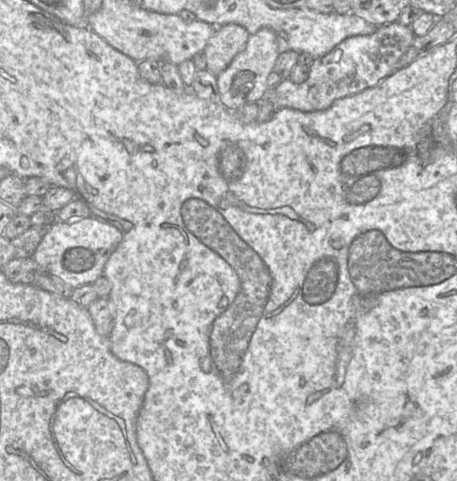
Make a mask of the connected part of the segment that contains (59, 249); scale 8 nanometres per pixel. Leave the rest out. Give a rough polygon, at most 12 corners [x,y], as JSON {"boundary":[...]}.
{"boundary":[[88,216],[55,221],[32,258],[72,288],[92,284],[122,240]]}

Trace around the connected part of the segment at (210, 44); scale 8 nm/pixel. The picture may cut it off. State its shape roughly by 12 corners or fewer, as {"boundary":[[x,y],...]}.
{"boundary":[[217,27],[204,48],[217,77],[245,49],[249,32]]}

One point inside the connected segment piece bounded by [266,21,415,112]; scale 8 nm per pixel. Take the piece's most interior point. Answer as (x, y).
(359, 62)

